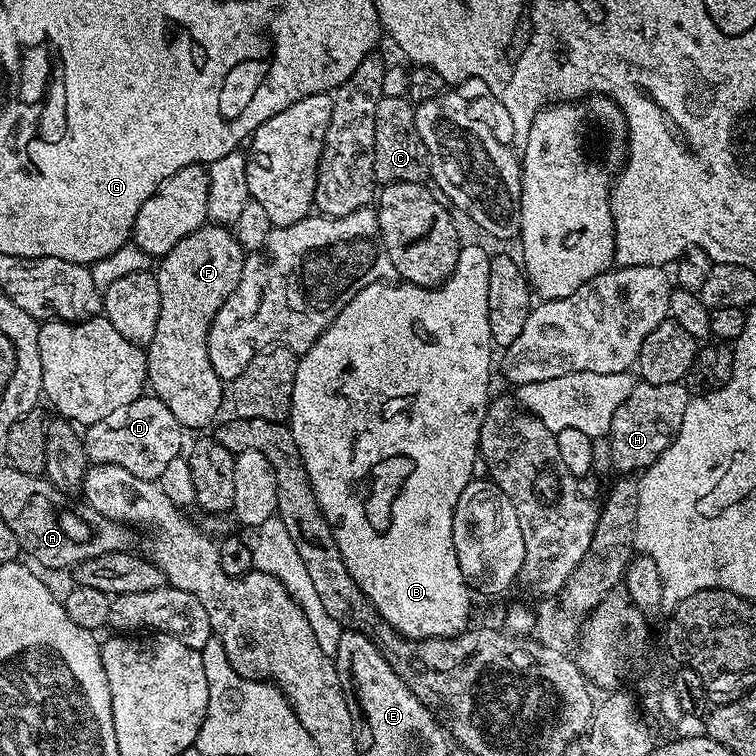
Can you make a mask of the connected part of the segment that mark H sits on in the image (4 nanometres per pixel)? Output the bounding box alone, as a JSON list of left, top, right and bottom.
[610,382,690,469]

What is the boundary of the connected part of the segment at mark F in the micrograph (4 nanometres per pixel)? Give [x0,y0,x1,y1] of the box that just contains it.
[146,222,246,430]

